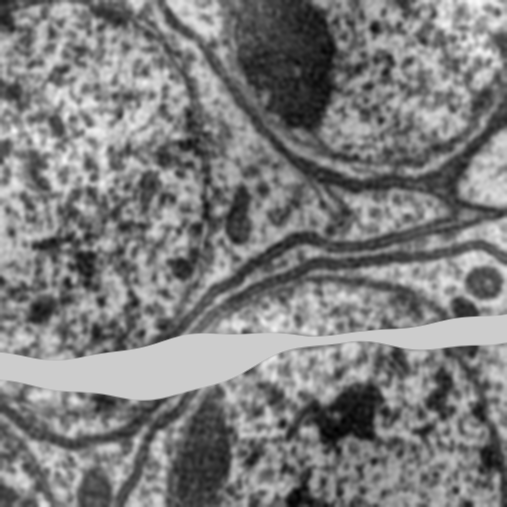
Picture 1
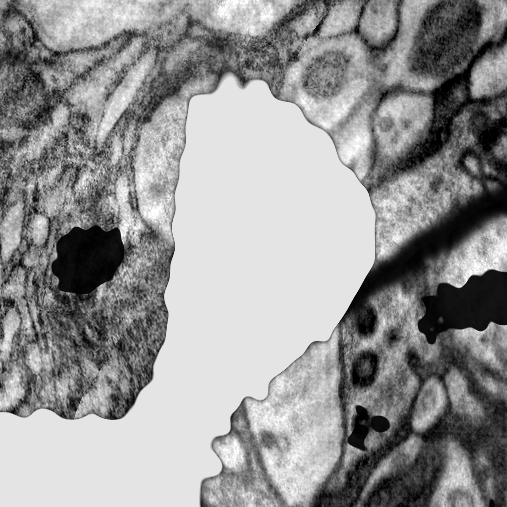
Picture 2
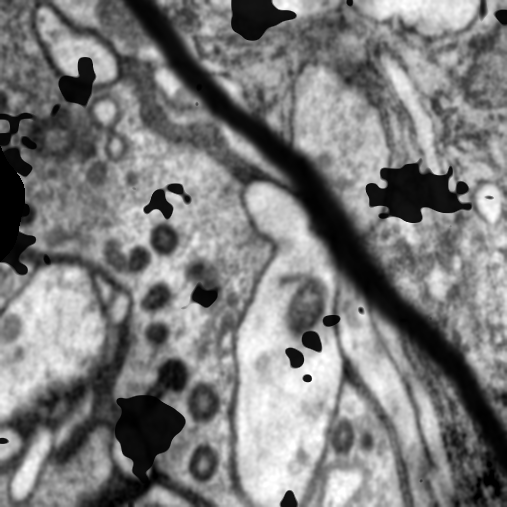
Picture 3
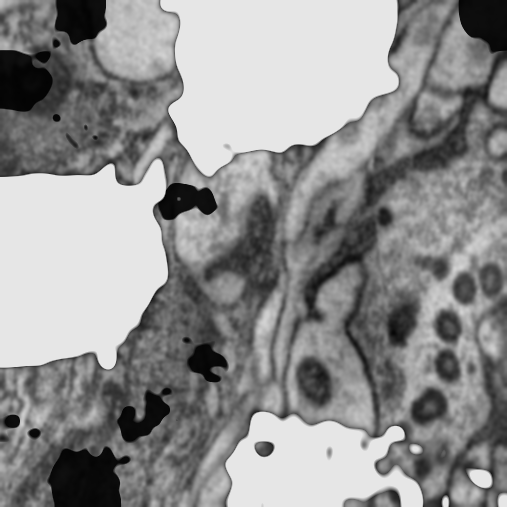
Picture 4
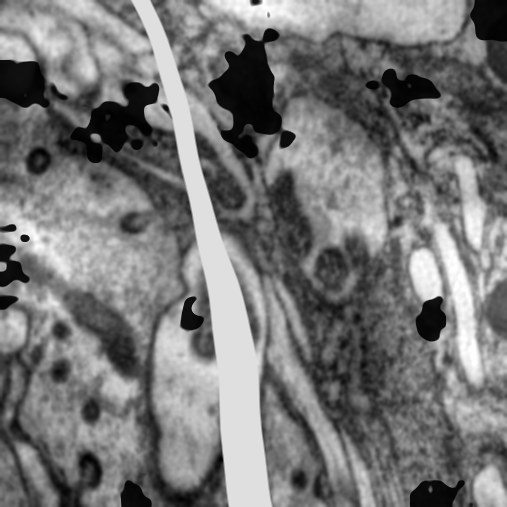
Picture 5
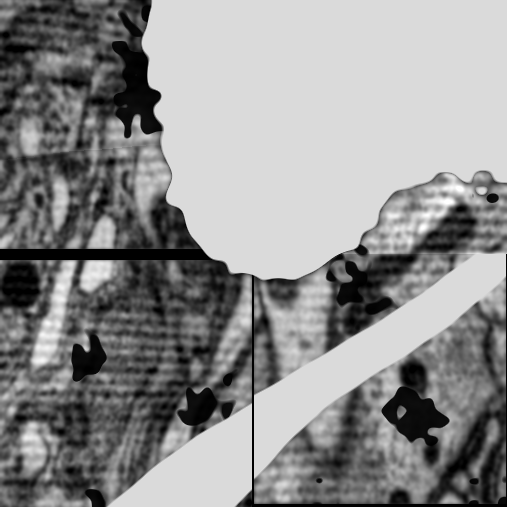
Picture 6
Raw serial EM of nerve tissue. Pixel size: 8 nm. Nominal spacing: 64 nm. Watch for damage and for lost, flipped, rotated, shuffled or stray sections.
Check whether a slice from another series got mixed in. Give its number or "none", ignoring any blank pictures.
1

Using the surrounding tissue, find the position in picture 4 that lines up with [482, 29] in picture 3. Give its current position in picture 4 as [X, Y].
[88, 72]

